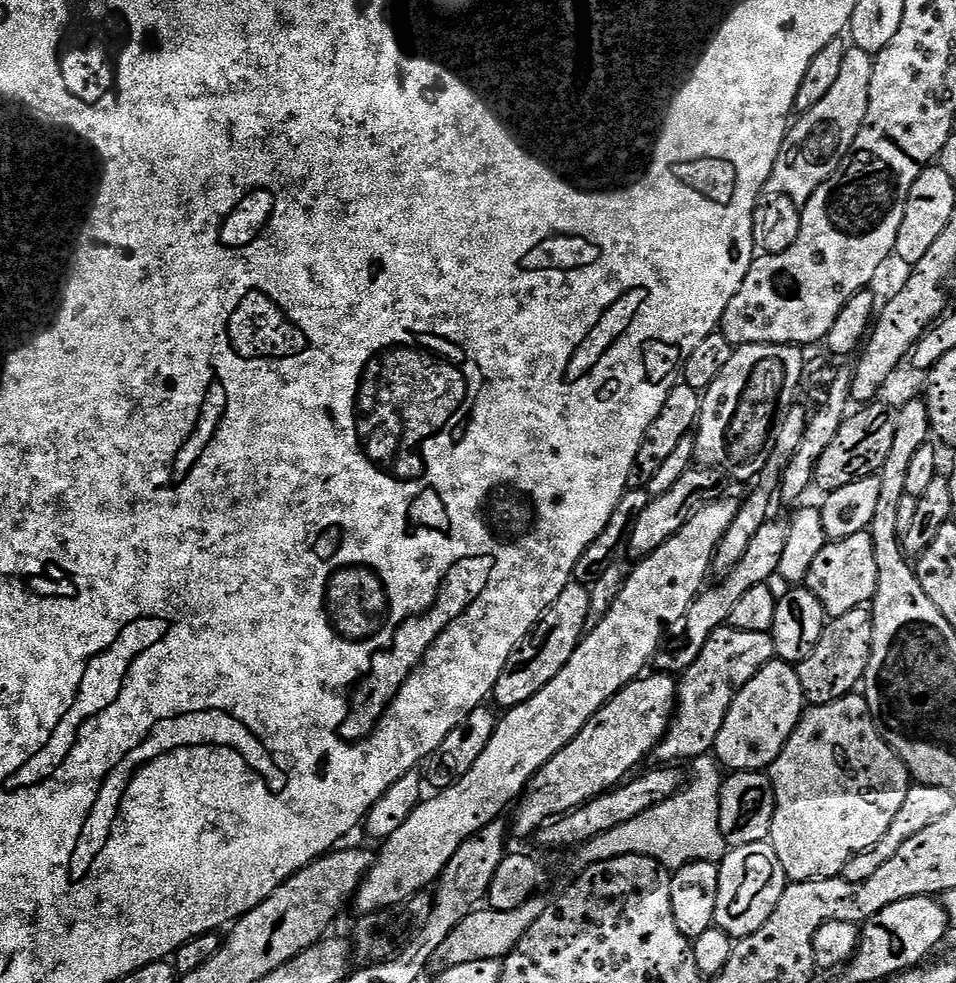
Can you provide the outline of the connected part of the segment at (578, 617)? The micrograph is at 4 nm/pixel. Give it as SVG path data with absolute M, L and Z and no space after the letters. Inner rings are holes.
M575 582L567 584L560 597L550 605L547 612L525 638L510 654L506 666L502 666L502 674L498 674L498 682L492 687L491 699L496 700L495 707L507 710L534 698L566 662L570 662L570 654L579 646L586 635L588 615L590 614L590 591L585 585Z

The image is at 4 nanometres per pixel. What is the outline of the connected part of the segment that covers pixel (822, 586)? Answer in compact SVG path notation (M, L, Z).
M871 531L859 532L850 538L825 543L810 562L803 583L822 602L829 617L841 616L855 608L863 608L871 601L878 586L878 561L874 559Z

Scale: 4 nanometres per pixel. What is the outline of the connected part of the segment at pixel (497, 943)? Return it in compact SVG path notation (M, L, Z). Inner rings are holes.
M540 898L527 900L518 910L494 910L487 906L471 912L454 930L450 930L450 938L442 942L438 960L444 966L462 966L462 962L478 962L479 960L503 961L514 950L514 946L534 926L534 922L544 912L545 901Z

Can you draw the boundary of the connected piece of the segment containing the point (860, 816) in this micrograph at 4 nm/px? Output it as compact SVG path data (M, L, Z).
M849 694L838 698L829 704L814 704L805 711L796 724L796 729L790 734L786 746L778 754L778 758L770 769L774 794L776 795L776 809L774 810L774 822L770 842L774 846L774 854L778 854L778 862L782 862L782 870L786 870L789 881L810 882L811 880L835 880L843 873L844 868L852 861L852 857L862 854L874 847L890 830L890 822L902 810L902 802L906 802L906 794L910 787L908 768L902 762L902 758L894 749L884 741L884 735L872 719L872 711L868 705L868 699L862 694Z

